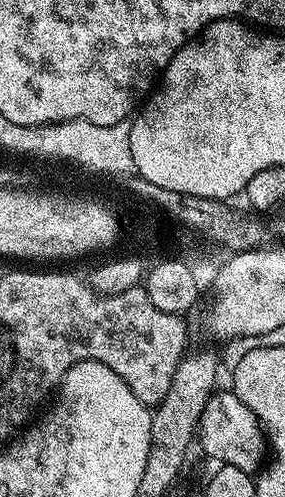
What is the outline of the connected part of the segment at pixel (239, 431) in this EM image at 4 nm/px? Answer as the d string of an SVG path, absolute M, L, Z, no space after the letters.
M216 390L211 400L205 405L199 422L197 443L215 463L225 466L236 466L245 473L254 476L264 466L269 455L269 440L260 424L259 418L237 397L234 390Z

